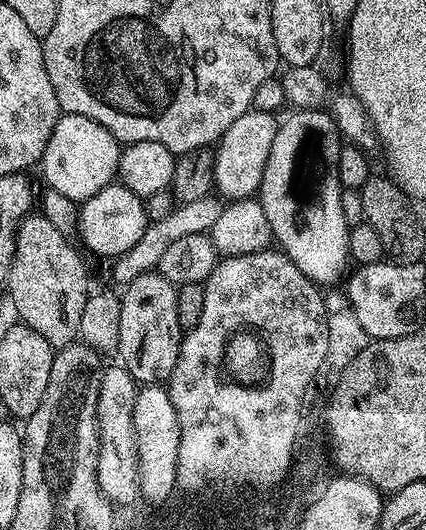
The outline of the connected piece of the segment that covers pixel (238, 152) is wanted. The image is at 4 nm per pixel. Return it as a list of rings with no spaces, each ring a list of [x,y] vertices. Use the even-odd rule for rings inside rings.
[[[256,110],[245,112],[243,118],[235,118],[235,122],[227,126],[215,148],[215,178],[213,179],[216,191],[226,201],[252,197],[260,189],[263,170],[267,164],[267,154],[271,154],[271,142],[275,142],[278,127],[279,120],[274,113]]]

